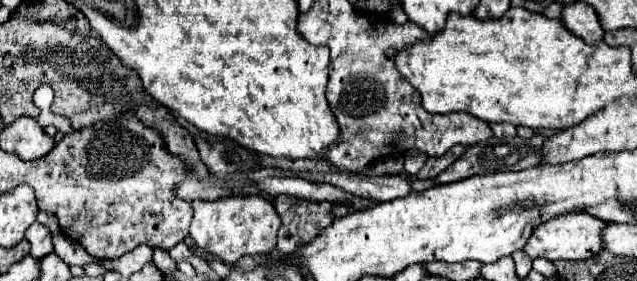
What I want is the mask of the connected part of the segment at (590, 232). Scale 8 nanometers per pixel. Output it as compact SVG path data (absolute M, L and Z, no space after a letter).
M568 213L554 217L552 221L546 221L534 229L530 235L530 241L524 245L524 253L530 259L544 257L548 261L558 261L558 259L588 259L602 251L602 241L600 233L606 227L606 221L598 221L596 217L588 213Z

